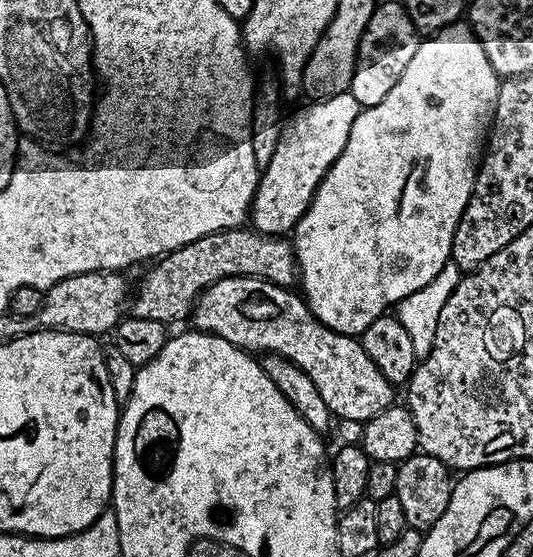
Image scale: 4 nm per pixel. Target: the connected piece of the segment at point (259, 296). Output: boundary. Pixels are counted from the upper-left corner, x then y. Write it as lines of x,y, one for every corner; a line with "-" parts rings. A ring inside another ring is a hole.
257,277
218,279
196,300
190,321
199,332
226,339
233,350
249,349
249,354
273,353
290,359
318,387
333,418
365,422
374,419
393,404
393,385
374,367
374,361
355,336
334,331
324,325
308,308
299,292

